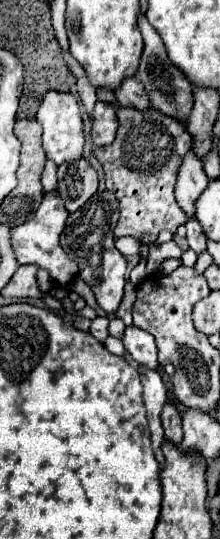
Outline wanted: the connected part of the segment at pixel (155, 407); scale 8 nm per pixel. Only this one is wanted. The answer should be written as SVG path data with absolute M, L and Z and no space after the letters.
M140 368L140 378L144 386L144 404L146 404L146 414L150 420L150 434L152 434L152 446L156 452L156 460L164 468L164 454L160 452L160 444L164 444L164 430L160 424L160 412L164 404L168 402L168 392L162 384L162 378L156 370L146 370Z

